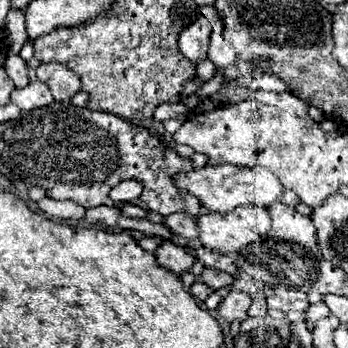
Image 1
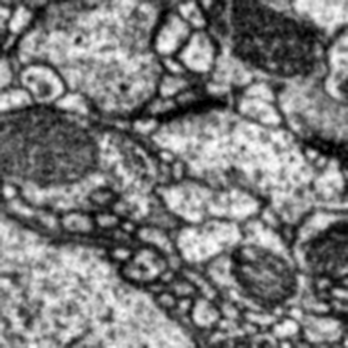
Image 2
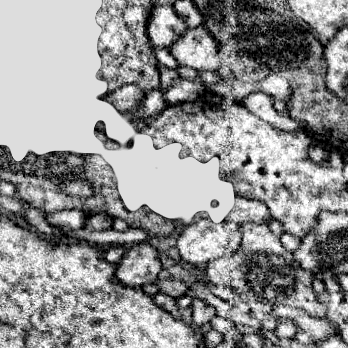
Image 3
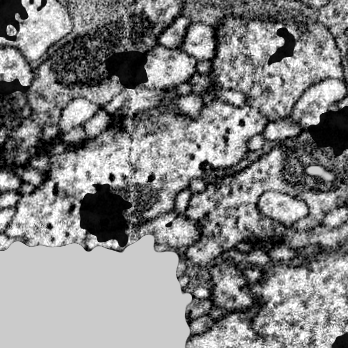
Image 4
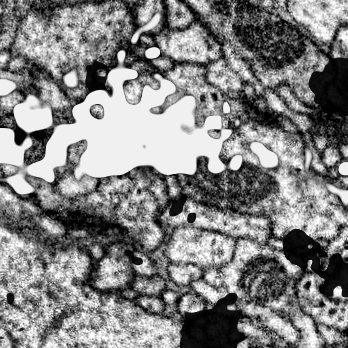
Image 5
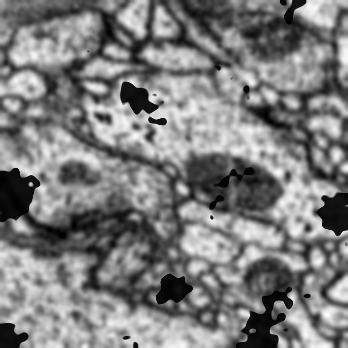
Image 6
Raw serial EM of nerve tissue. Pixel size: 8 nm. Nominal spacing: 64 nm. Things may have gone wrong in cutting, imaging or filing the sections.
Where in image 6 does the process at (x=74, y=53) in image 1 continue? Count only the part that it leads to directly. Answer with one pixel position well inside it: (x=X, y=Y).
(x=51, y=46)

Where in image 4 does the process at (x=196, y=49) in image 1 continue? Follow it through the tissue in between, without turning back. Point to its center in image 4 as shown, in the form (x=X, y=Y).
(x=199, y=41)

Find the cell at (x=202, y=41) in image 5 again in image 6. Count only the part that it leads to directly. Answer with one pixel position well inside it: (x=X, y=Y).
(x=162, y=55)

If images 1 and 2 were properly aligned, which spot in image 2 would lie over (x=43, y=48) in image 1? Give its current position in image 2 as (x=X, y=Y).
(x=26, y=53)

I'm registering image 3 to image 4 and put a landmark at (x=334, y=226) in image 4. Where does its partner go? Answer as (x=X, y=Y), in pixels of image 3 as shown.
(x=26, y=208)

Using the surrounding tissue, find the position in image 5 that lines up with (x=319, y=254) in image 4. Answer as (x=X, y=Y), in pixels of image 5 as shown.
(x=35, y=229)

